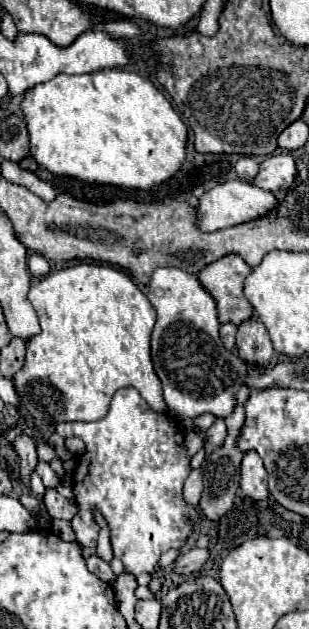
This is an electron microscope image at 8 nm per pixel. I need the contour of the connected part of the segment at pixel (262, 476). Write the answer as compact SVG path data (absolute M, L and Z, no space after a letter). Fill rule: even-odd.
M249 450L241 462L241 490L253 500L265 500L267 490L267 472L261 456L255 450Z

